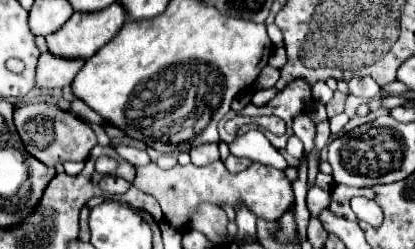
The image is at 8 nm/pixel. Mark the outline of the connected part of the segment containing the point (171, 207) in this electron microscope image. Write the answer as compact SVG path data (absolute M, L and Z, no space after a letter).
M221 160L207 164L207 166L177 164L171 170L161 170L155 162L151 162L147 166L137 168L135 186L139 190L143 190L145 194L155 196L163 210L165 220L181 232L185 232L189 228L191 216L193 216L193 212L197 212L201 202L211 202L219 208L223 208L227 204L233 210L237 210L239 206L245 206L257 218L273 220L273 222L279 220L279 216L283 216L293 206L291 182L285 178L283 170L275 170L275 168L263 166L263 164L253 164L243 172L231 174Z

